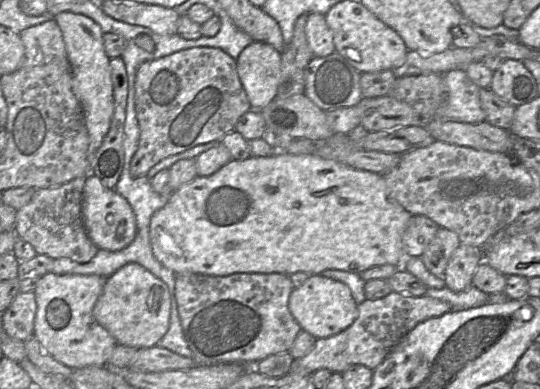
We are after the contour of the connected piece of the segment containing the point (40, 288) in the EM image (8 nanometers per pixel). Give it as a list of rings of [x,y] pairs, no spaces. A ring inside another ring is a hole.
[[[47,272],[39,277],[34,289],[37,311],[33,336],[57,362],[81,369],[108,366],[117,341],[93,317],[93,308],[107,278],[99,275],[57,275]]]

